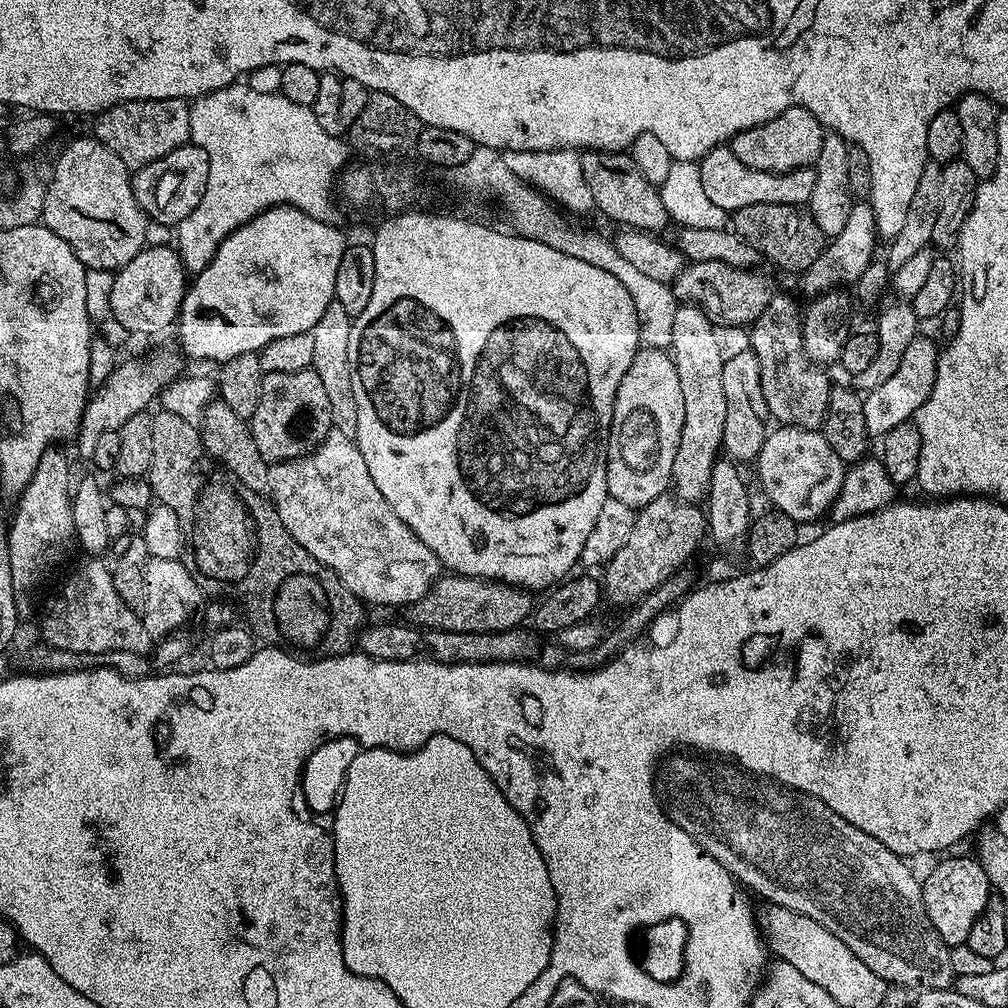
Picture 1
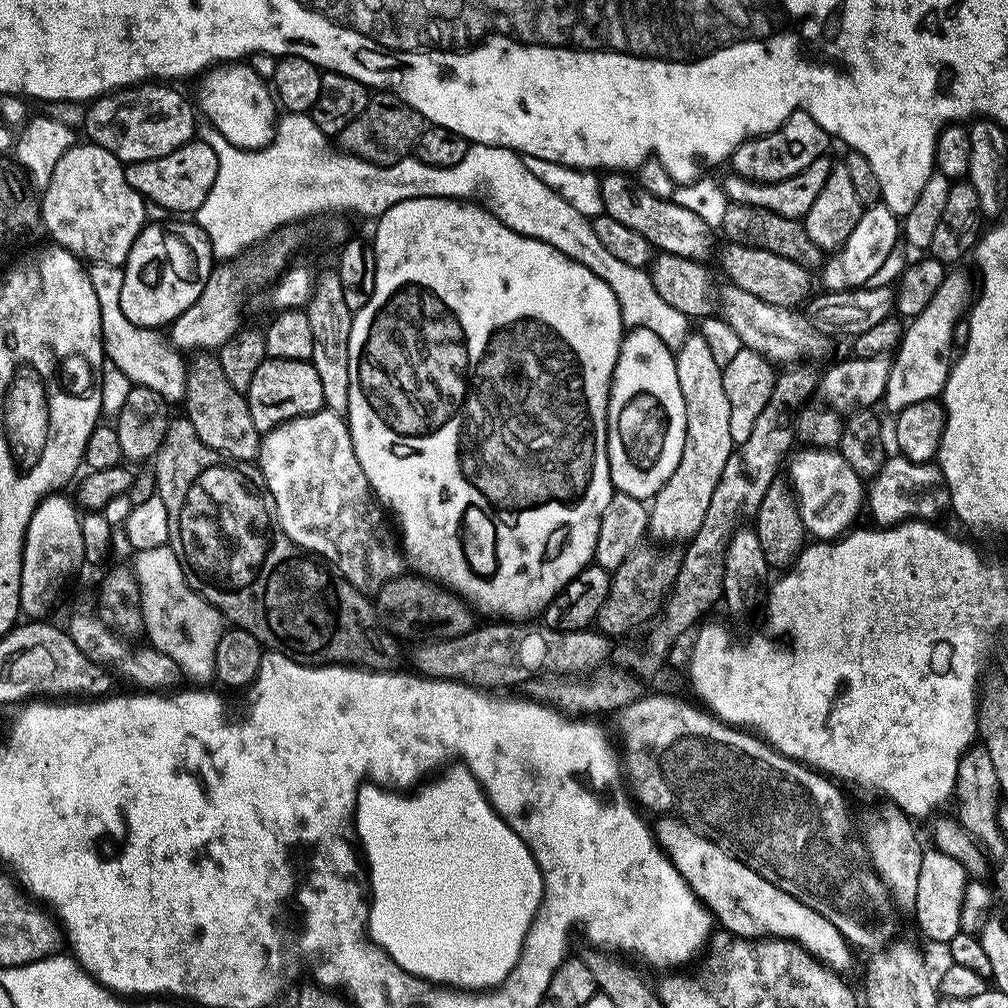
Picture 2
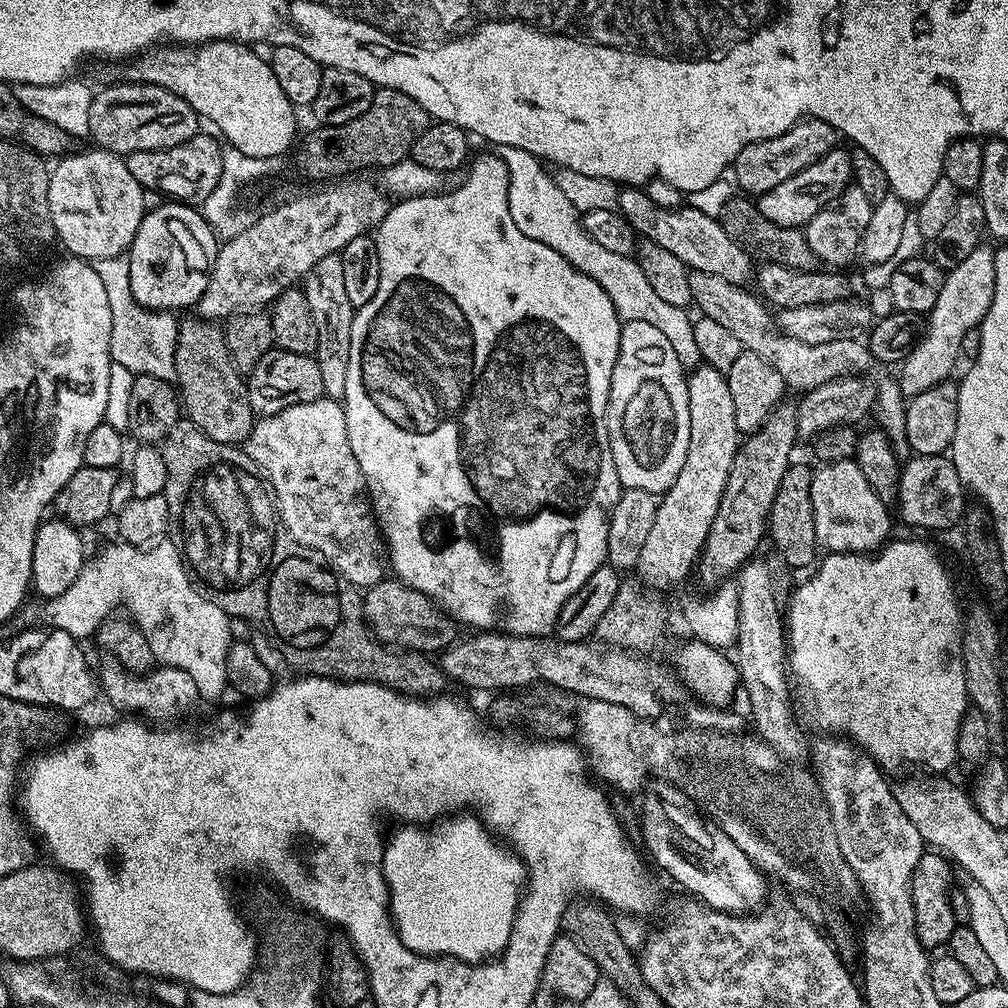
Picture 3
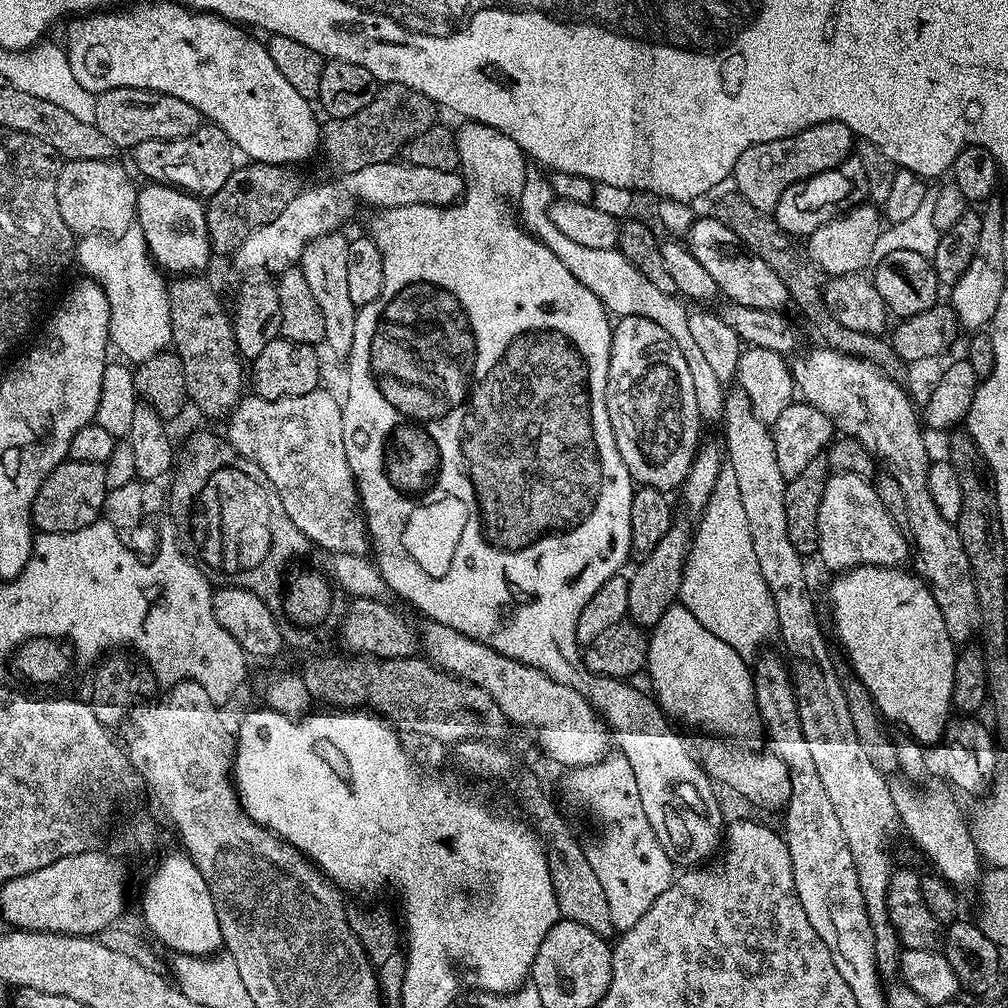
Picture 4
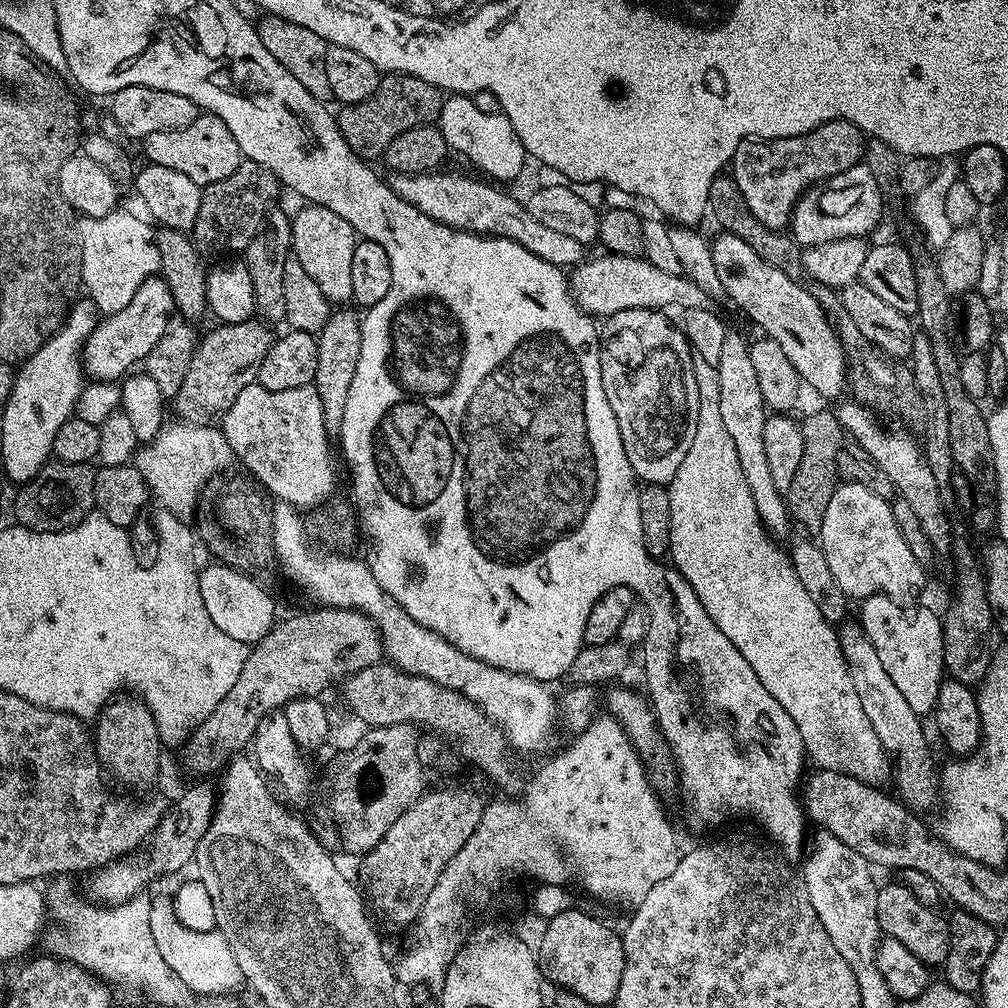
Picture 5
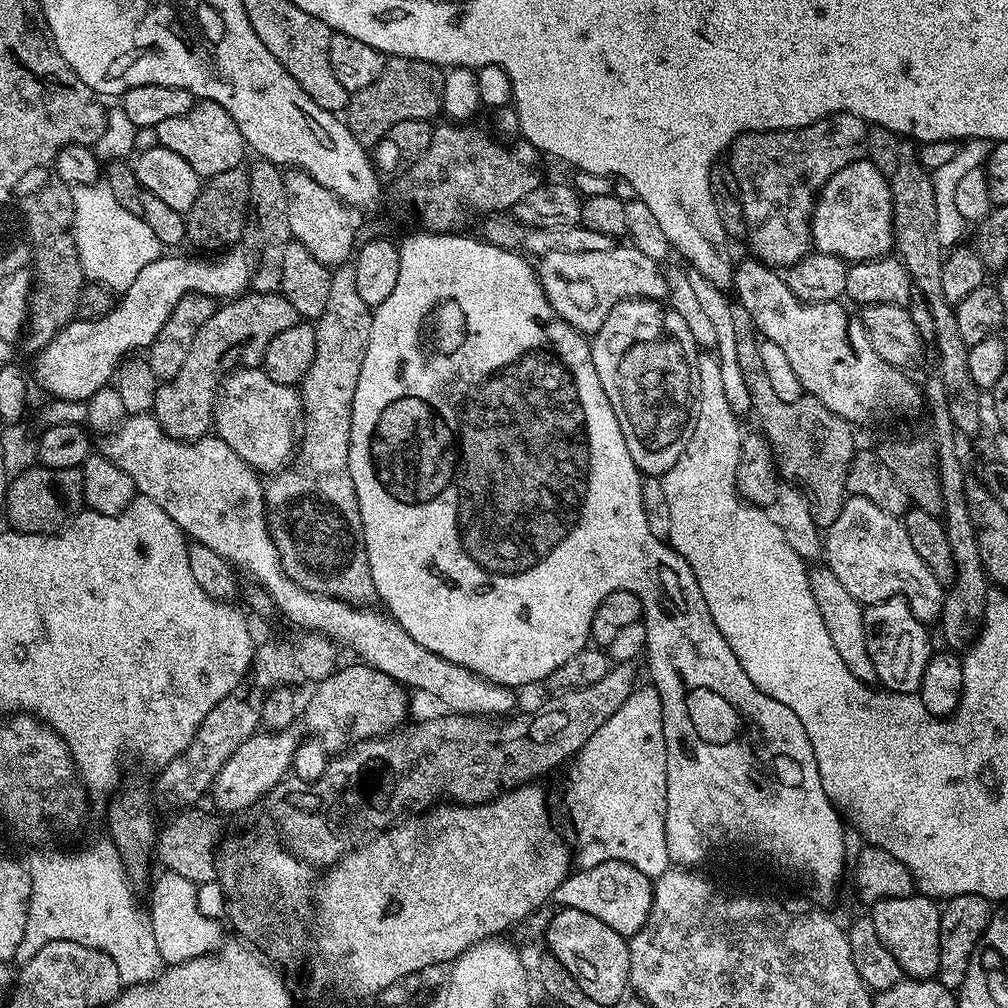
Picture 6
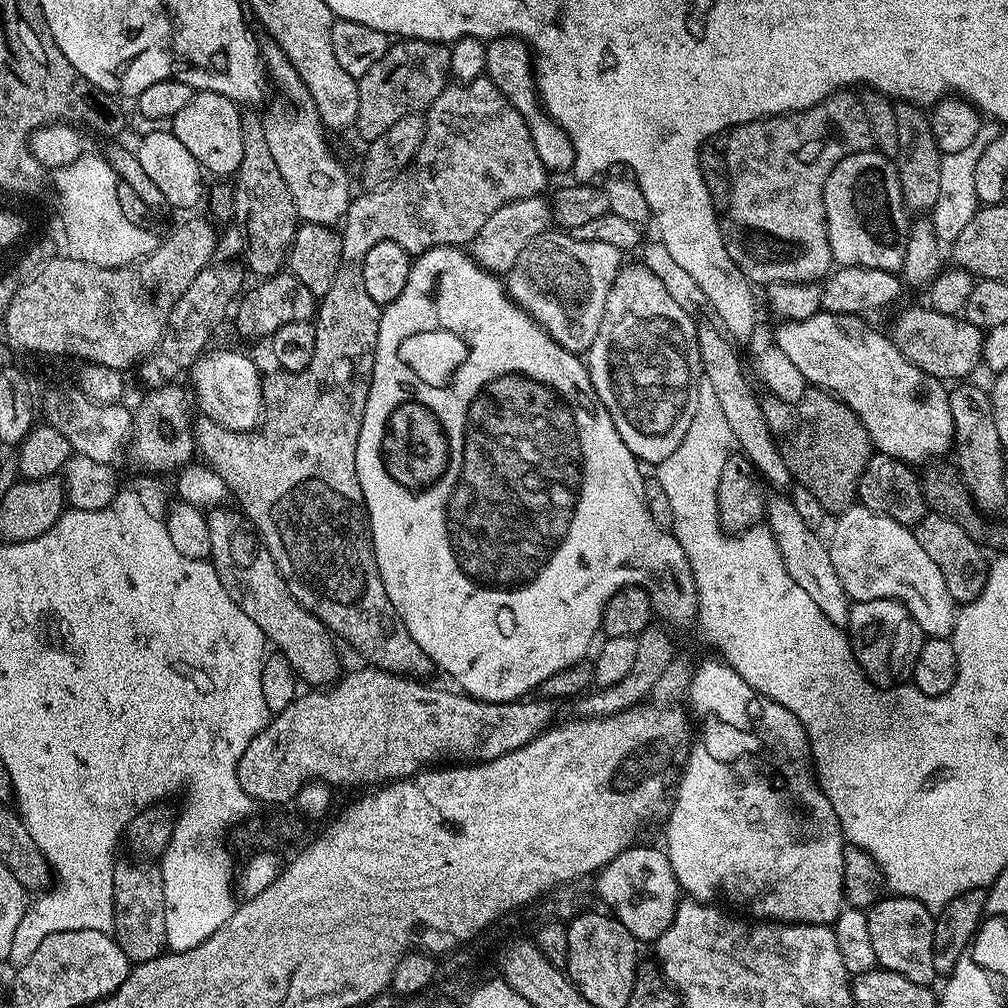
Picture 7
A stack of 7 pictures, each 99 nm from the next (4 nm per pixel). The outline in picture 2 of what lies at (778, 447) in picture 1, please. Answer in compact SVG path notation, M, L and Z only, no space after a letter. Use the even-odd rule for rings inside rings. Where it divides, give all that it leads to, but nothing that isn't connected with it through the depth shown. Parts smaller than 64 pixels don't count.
M807 446L799 450L801 452L791 453L786 470L788 466L788 476L792 479L790 488L796 505L800 507L805 533L812 535L813 532L817 541L835 540L853 527L852 519L862 512L866 498L865 481L848 465L846 458L840 456L839 451Z

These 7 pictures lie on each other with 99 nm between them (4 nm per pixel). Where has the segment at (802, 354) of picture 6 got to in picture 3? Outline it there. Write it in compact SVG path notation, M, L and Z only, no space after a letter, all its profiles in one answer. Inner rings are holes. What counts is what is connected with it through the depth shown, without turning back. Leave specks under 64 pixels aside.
M624 186L619 189L617 209L624 221L632 227L637 237L658 242L670 254L682 258L682 262L694 272L714 274L726 278L726 282L747 285L754 276L754 260L747 248L743 248L721 226L719 219L708 217L689 206L663 208L650 202L647 191L640 186Z

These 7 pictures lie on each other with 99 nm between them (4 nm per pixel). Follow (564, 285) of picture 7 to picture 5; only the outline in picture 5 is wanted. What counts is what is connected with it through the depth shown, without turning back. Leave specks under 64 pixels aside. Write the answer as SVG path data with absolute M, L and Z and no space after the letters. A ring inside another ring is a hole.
M600 254L597 260L585 259L573 267L570 272L570 291L583 312L593 318L607 318L622 310L635 308L652 308L669 310L668 308L702 308L709 303L709 296L694 286L694 282L683 274L666 274L666 270L658 270L643 255L613 256Z

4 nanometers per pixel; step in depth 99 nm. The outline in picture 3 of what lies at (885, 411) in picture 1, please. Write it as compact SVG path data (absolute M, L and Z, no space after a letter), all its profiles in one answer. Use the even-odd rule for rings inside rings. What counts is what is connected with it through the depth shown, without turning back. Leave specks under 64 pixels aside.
M981 242L958 266L949 269L941 293L926 318L926 325L921 337L911 351L901 361L898 383L905 397L917 396L922 390L930 389L936 384L947 381L950 372L955 368L958 358L961 359L962 339L966 334L979 327L990 308L994 294L994 258L995 249L989 243Z

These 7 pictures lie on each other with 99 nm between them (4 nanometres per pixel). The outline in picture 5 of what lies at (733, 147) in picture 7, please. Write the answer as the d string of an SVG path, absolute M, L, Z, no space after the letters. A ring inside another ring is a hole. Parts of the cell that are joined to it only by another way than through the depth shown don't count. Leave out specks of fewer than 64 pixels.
M831 120L794 138L740 141L730 161L730 175L742 198L746 198L750 214L762 226L784 230L791 225L792 212L801 196L809 188L861 163L865 147L866 136L858 126L848 120Z

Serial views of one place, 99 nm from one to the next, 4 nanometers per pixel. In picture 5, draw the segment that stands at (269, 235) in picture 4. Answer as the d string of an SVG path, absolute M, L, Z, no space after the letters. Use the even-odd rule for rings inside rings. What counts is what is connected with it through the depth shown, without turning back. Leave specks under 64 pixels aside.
M433 170L431 172L419 172L416 175L402 175L400 173L393 173L388 180L388 183L390 184L392 188L392 192L398 194L400 198L402 198L404 201L407 202L407 204L410 204L414 206L416 209L422 210L424 214L428 218L430 218L432 221L438 221L439 224L442 225L448 225L451 228L458 229L461 232L472 232L476 235L482 235L482 236L500 236L504 237L507 240L510 241L516 241L516 243L520 246L526 247L526 250L530 250L532 254L535 254L538 256L538 258L542 258L543 261L550 262L551 265L558 265L563 268L572 268L576 265L583 263L583 260L586 256L586 246L580 242L576 238L567 237L566 234L559 233L558 230L553 230L550 228L550 226L543 225L542 222L538 220L538 218L535 218L532 214L530 214L527 205L520 199L520 201L516 200L514 197L494 188L495 185L492 185L491 183L488 183L487 181L484 181L483 179L476 179L472 178L466 174L462 174L460 172L444 172L445 170Z

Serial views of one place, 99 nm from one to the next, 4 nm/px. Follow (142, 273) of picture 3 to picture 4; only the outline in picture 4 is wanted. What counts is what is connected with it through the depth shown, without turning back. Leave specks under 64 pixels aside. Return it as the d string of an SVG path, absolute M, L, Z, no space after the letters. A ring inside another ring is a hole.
M147 183L137 191L137 225L146 238L148 253L153 263L171 274L196 274L205 271L212 258L205 203L181 188L172 185Z

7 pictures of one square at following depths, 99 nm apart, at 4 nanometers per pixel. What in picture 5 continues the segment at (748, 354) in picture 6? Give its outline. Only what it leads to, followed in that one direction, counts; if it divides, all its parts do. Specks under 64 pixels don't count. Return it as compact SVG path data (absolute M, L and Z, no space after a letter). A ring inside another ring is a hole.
M831 411L816 412L813 416L806 417L800 424L800 433L804 443L802 458L798 462L795 478L790 482L786 499L791 519L795 523L797 520L804 527L801 529L816 534L822 526L822 518L826 518L826 506L830 506L830 498L838 483L838 454L846 446L846 433Z

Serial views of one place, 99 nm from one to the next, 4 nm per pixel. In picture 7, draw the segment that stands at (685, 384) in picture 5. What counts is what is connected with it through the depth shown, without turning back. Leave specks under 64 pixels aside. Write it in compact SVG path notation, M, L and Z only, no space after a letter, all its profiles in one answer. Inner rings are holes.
M635 262L629 268L628 265L621 267L614 278L614 286L610 286L610 298L606 298L602 326L598 326L598 334L586 353L588 377L598 398L615 422L622 442L626 442L636 459L645 465L655 466L670 458L670 454L678 450L680 437L686 434L686 430L690 430L690 418L694 416L694 407L690 406L690 401L694 396L696 382L702 375L700 351L696 341L698 324L692 320L693 313L678 306L666 294L666 289L658 278L644 268L642 263ZM675 424L676 433L673 436L644 436L644 432L651 428L656 432L668 432Z

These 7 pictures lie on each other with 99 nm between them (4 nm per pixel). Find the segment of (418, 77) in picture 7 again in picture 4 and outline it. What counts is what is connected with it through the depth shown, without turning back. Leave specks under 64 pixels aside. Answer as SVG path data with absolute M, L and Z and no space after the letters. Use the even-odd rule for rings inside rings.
M385 84L377 92L374 102L370 102L370 106L362 106L358 114L350 114L350 118L329 119L328 125L326 123L323 125L320 137L322 156L324 152L329 166L337 168L336 172L340 174L356 171L374 163L395 161L401 155L402 149L410 142L410 138L418 138L422 130L430 130L430 126L437 123L436 112L438 113L438 106L430 98L426 98L426 94L418 90L410 90L410 86Z

